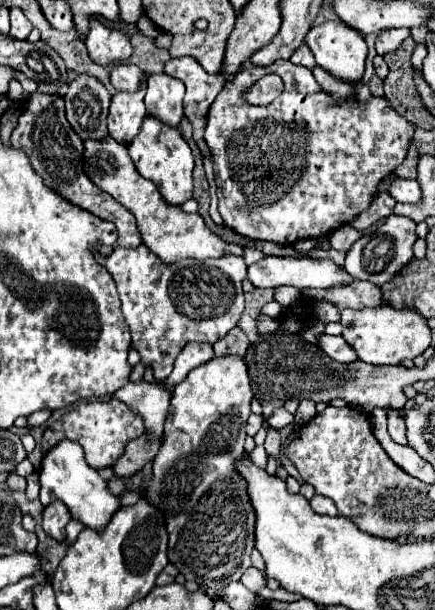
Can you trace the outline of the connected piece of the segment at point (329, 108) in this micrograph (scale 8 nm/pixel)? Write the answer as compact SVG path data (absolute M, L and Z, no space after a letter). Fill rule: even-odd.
M282 59L270 67L242 65L210 105L208 127L204 133L214 161L220 199L218 211L230 229L254 241L294 245L302 239L326 237L370 207L380 181L404 163L408 141L414 131L414 123L398 115L384 95L372 95L366 103L356 99L336 99L316 83L310 69ZM268 73L282 77L284 93L266 107L248 105L242 95L254 81Z

